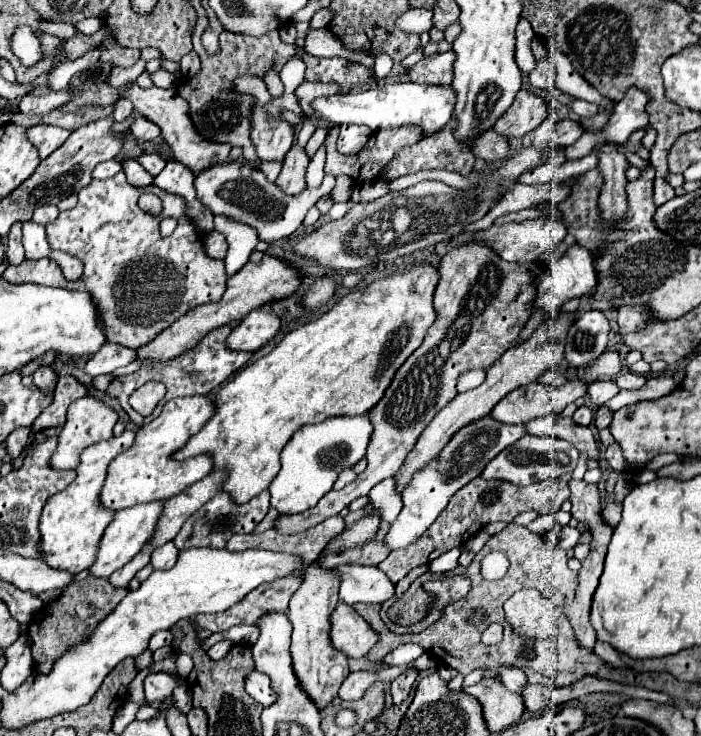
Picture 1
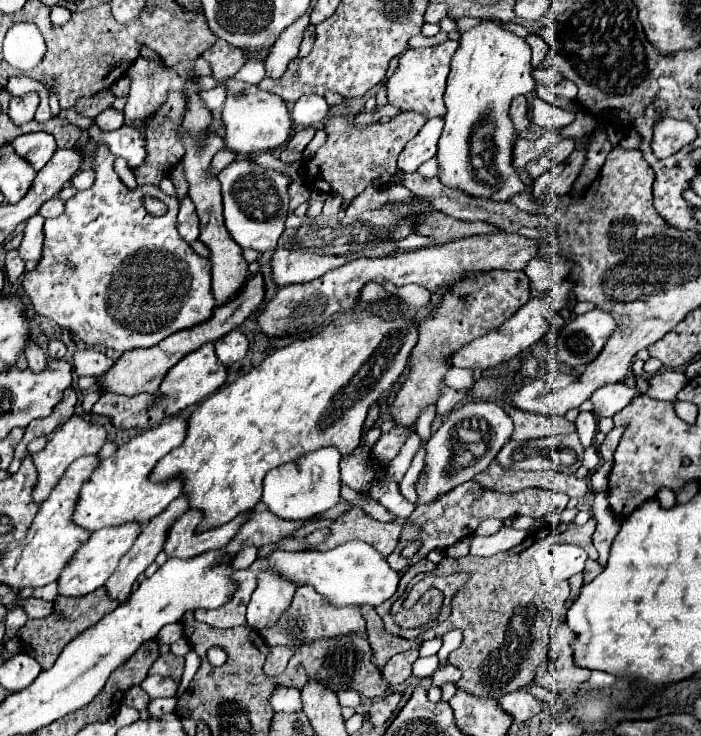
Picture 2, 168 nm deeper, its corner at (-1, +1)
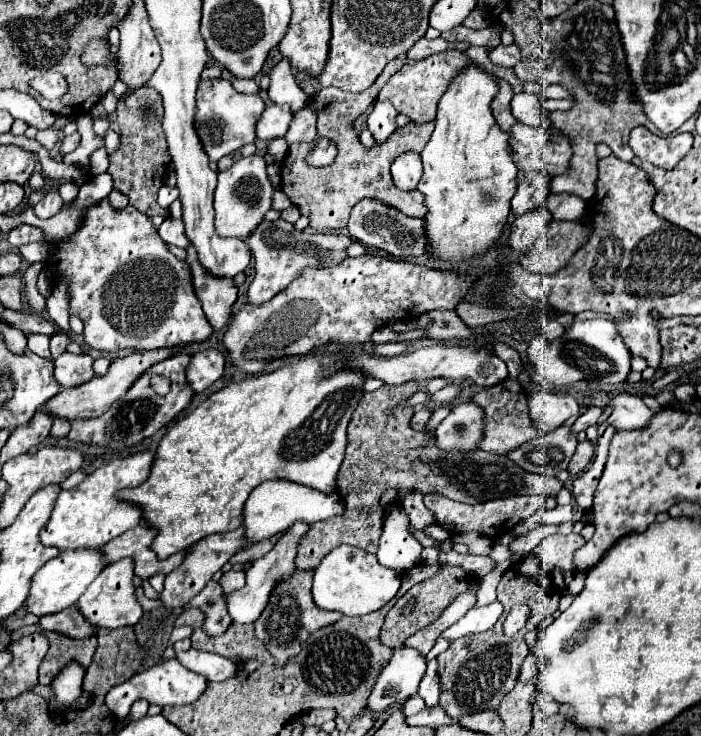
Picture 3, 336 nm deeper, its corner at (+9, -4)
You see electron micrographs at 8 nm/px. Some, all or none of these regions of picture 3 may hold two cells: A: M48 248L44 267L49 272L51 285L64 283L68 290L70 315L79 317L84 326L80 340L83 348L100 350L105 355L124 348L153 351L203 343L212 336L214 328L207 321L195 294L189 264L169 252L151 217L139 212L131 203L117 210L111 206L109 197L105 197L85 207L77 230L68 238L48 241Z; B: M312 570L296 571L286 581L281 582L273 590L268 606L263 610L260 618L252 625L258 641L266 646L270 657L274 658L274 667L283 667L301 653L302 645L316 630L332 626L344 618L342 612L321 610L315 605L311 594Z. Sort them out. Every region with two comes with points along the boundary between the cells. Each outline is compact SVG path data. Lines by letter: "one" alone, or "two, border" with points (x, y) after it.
A: one
B: one

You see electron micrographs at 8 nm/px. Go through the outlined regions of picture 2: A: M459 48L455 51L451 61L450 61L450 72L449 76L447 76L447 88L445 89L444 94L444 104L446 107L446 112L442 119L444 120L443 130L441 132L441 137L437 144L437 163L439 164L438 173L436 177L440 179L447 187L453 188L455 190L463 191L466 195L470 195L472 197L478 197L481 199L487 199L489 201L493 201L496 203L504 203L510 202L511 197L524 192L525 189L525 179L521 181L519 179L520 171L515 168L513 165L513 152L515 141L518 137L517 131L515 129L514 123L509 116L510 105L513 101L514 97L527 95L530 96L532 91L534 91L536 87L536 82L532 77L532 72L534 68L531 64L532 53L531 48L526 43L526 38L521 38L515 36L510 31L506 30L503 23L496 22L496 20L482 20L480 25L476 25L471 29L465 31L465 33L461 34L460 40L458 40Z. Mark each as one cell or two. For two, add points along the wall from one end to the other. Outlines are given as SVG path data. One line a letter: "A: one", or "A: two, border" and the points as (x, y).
A: one

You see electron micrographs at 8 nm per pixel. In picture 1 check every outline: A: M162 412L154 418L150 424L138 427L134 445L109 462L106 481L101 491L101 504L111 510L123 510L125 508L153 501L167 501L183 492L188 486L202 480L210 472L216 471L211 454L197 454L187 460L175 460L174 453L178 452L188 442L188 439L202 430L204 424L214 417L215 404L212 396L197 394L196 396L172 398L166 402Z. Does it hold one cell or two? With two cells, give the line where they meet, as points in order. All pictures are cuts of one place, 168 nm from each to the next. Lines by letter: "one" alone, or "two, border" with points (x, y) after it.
A: one

